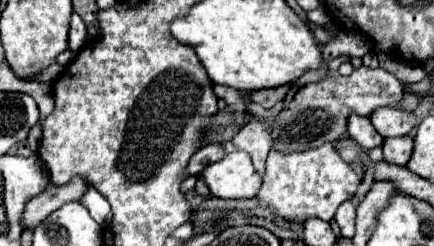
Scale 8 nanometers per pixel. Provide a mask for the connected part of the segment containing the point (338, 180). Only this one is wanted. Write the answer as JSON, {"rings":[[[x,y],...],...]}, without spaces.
{"rings":[[[326,143],[322,147],[308,149],[302,153],[270,151],[266,159],[264,183],[256,197],[262,207],[272,209],[288,223],[292,221],[304,223],[310,217],[320,217],[324,221],[330,221],[338,205],[356,195],[360,183],[362,183],[360,175],[340,159],[332,143]]]}

